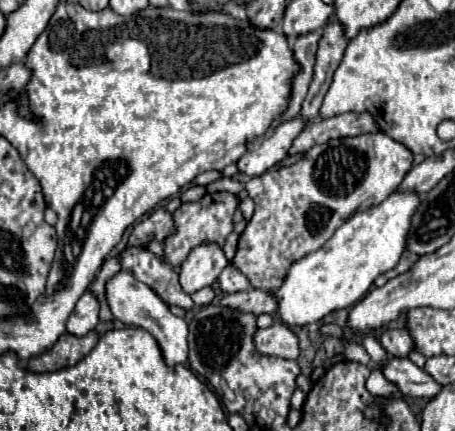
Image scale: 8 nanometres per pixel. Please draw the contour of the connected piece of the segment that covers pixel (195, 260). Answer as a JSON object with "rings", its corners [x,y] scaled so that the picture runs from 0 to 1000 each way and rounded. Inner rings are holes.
{"rings":[[[444,564],[426,573],[409,596],[409,606],[400,610],[396,661],[409,680],[462,666],[497,615],[501,601],[479,564]]]}

